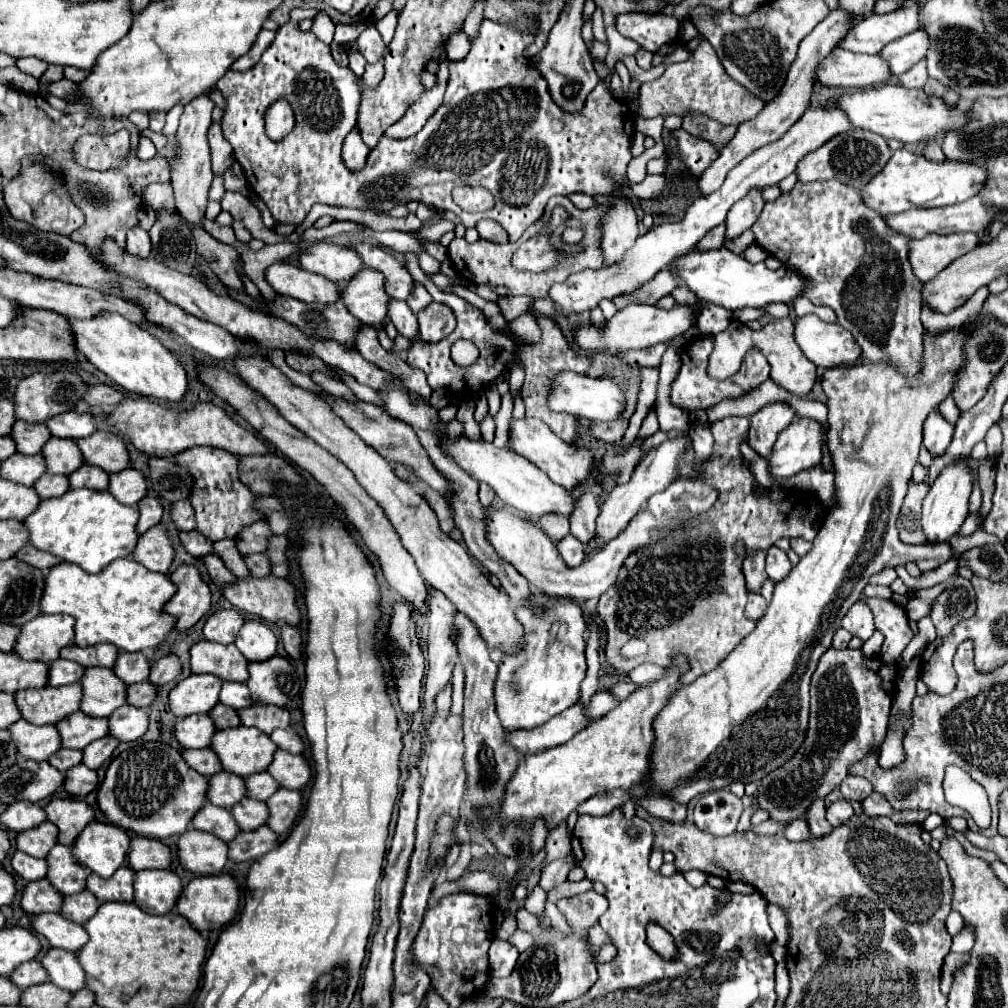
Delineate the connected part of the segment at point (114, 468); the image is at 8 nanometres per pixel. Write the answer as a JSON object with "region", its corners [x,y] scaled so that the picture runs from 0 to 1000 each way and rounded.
{"region":[[[95,428],[75,438],[83,459],[95,461],[105,469],[117,469],[127,463],[127,447],[121,436],[109,428]]]}

